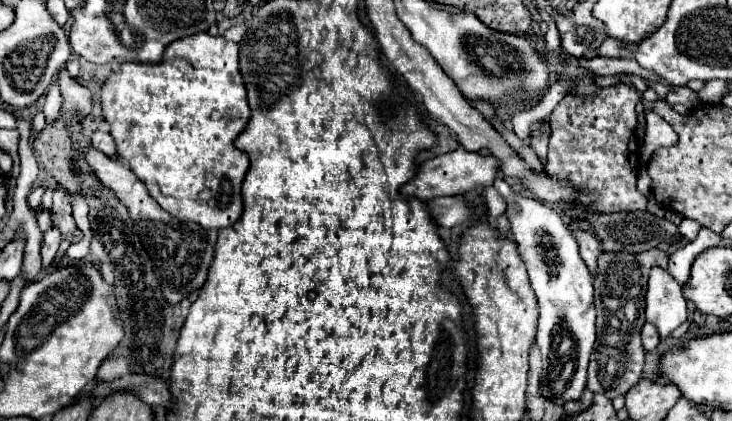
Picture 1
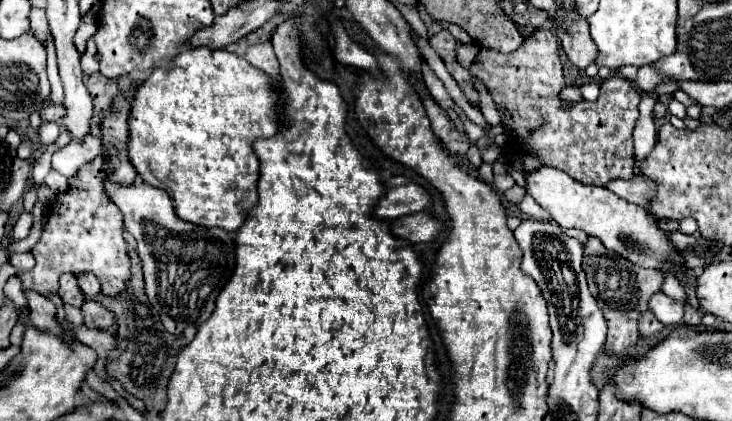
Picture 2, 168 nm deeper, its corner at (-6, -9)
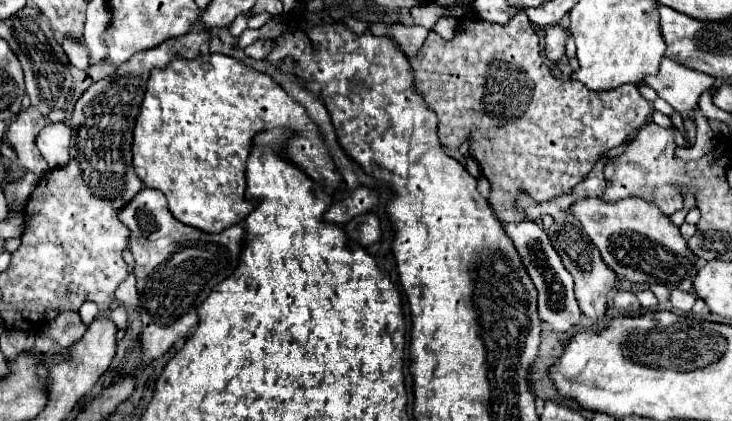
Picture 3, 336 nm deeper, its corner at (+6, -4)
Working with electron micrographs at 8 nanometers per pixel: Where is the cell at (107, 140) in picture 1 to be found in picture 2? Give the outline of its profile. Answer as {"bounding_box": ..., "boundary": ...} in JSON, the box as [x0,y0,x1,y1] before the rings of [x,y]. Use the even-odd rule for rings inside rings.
{"bounding_box":[52,134,102,178],"boundary":[[[88,134],[88,138],[84,138],[84,142],[68,142],[64,148],[56,150],[52,156],[52,166],[54,166],[54,170],[58,170],[66,178],[70,178],[70,170],[76,170],[78,166],[82,166],[102,154],[100,140]]]}

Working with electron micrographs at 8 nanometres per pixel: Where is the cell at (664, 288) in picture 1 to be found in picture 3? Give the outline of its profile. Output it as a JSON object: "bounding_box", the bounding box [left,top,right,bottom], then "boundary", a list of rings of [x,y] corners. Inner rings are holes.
{"bounding_box":[636,291,658,309],"boundary":[[[638,291],[636,293],[638,295],[638,301],[640,301],[640,305],[644,307],[644,309],[654,309],[656,305],[658,305],[658,299],[656,299],[656,295],[652,293],[652,291]]]}

